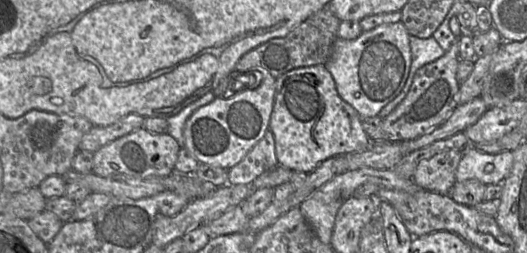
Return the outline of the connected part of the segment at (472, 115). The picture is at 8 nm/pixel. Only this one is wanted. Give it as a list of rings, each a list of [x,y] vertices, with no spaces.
[[[478,96],[467,103],[456,105],[442,123],[418,138],[394,142],[401,143],[404,154],[410,153],[435,141],[464,131],[467,127],[474,124],[487,110],[488,107],[484,100],[481,96]]]

